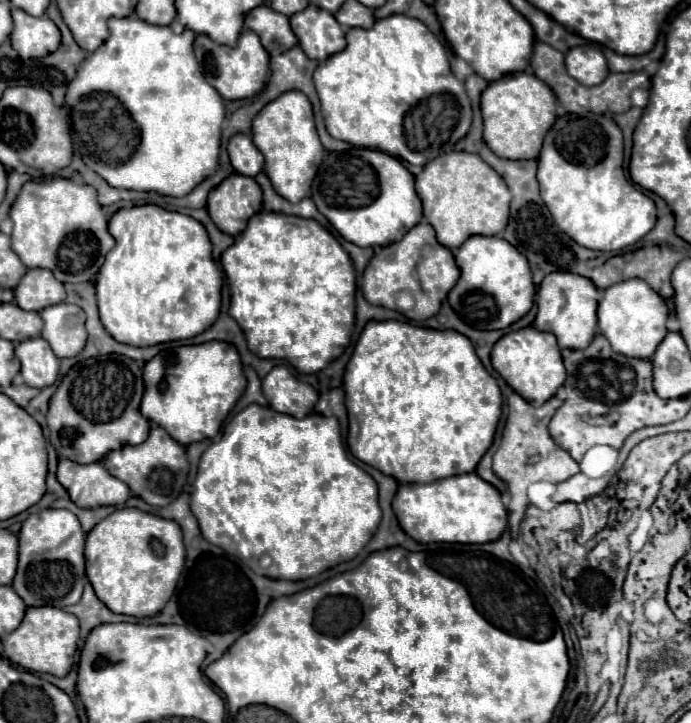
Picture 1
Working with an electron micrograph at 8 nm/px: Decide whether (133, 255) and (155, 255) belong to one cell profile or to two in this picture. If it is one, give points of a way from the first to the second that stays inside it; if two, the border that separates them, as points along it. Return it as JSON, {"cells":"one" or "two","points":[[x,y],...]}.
{"cells":"one","points":[[144,257]]}

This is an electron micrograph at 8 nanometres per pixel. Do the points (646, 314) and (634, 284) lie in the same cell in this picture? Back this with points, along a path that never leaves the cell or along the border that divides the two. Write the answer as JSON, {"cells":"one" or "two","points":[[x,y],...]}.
{"cells":"one","points":[[631,307]]}

